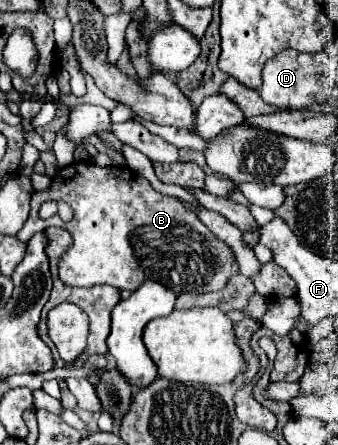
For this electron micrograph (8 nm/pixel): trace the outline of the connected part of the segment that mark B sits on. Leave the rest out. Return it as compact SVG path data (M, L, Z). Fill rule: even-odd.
M86 161L86 163L72 163L72 165L64 167L64 169L58 169L56 177L52 179L52 187L50 187L48 191L42 191L42 193L34 193L34 195L32 195L32 209L30 209L30 217L28 217L28 221L24 223L24 227L20 229L18 237L20 237L22 241L28 241L34 233L38 233L38 231L46 231L46 229L48 229L48 227L52 227L52 225L58 225L58 227L68 229L68 231L72 233L72 237L74 237L74 245L72 245L72 249L68 249L68 251L64 253L62 261L60 261L60 277L66 281L66 285L72 285L72 287L112 285L112 287L118 287L118 289L136 291L142 283L146 283L146 281L156 281L156 283L160 283L160 285L168 287L170 291L174 291L176 295L188 293L188 295L196 297L196 295L200 295L200 293L210 293L210 291L220 291L220 289L224 289L224 287L228 285L228 281L232 279L232 275L236 275L236 273L238 273L238 263L236 263L236 257L234 257L234 251L230 249L230 245L226 245L226 243L224 243L224 241L220 241L220 239L218 239L218 237L216 237L210 229L206 229L194 213L186 211L186 209L180 205L180 201L178 201L176 197L166 197L166 195L160 195L158 191L154 191L154 189L150 187L150 183L148 183L144 177L140 177L140 175L132 173L128 167L122 167L122 169L120 169L120 167L98 167L98 165L94 165L92 161ZM48 199L50 199L50 201L52 201L52 199L66 201L66 203L74 209L74 219L72 219L72 221L68 221L68 223L64 223L64 221L42 221L42 219L38 217L38 209L40 209L40 205L42 205L44 201L48 201Z

